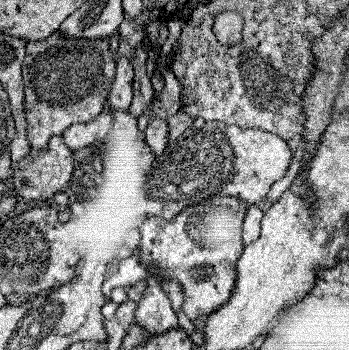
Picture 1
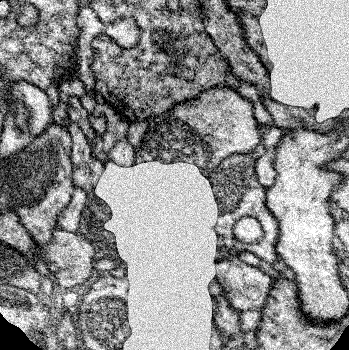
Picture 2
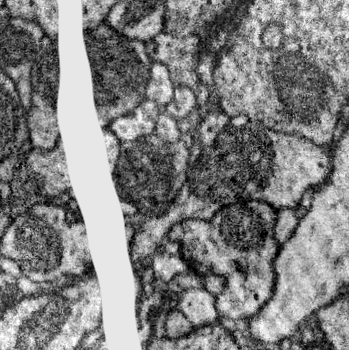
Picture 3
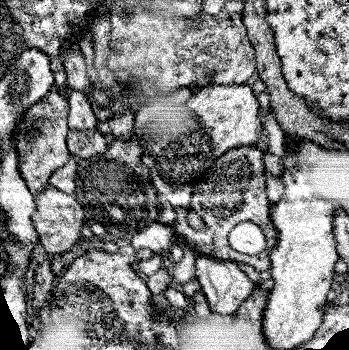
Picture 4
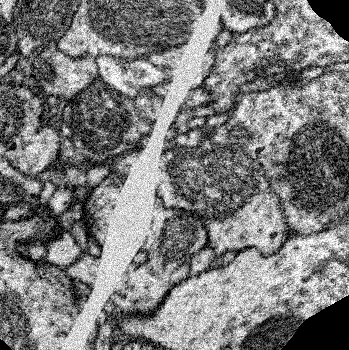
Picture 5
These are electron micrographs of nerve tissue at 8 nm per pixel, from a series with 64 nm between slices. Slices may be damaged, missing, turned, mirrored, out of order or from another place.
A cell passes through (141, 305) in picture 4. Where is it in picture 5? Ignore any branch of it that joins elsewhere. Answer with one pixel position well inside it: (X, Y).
(5, 121)

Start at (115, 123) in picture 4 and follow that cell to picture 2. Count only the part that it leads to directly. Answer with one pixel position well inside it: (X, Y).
(123, 156)

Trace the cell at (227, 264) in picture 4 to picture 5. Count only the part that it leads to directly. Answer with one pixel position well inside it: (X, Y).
(60, 252)

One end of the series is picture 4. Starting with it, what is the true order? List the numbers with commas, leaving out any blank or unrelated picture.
4, 2, 1, 3, 5

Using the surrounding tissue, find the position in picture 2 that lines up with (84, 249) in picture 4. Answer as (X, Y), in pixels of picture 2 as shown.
(98, 275)

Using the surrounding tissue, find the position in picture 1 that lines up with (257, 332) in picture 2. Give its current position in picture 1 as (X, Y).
(128, 349)

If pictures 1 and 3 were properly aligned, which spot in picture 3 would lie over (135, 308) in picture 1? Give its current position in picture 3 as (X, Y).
(174, 300)

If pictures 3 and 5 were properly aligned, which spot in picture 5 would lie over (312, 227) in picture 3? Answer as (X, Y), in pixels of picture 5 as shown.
(214, 283)

